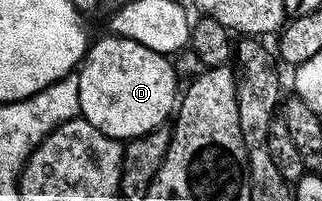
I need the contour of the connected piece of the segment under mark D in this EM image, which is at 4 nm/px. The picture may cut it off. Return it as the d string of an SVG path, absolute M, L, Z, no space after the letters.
M108 34L104 40L96 44L94 41L77 75L82 119L116 142L133 140L155 128L164 127L176 111L180 81L174 63L159 52L123 36Z

